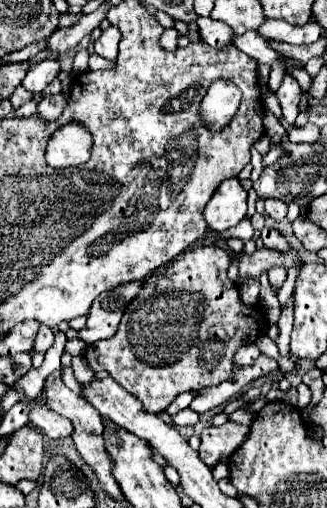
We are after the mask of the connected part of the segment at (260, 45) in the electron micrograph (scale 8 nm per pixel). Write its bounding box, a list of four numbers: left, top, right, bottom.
[232,29,302,75]

